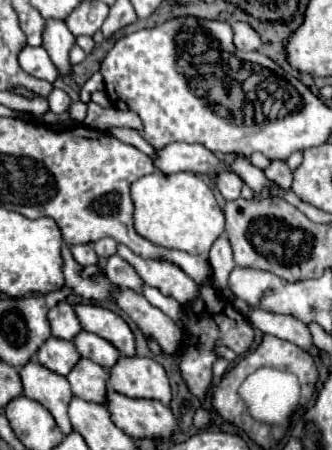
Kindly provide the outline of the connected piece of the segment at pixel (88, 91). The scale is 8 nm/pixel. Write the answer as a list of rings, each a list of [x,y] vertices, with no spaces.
[[[98,71],[97,73],[94,73],[85,83],[85,85],[82,87],[80,91],[80,100],[84,103],[89,103],[91,95],[95,91],[103,91],[104,90],[104,81],[101,73]]]

